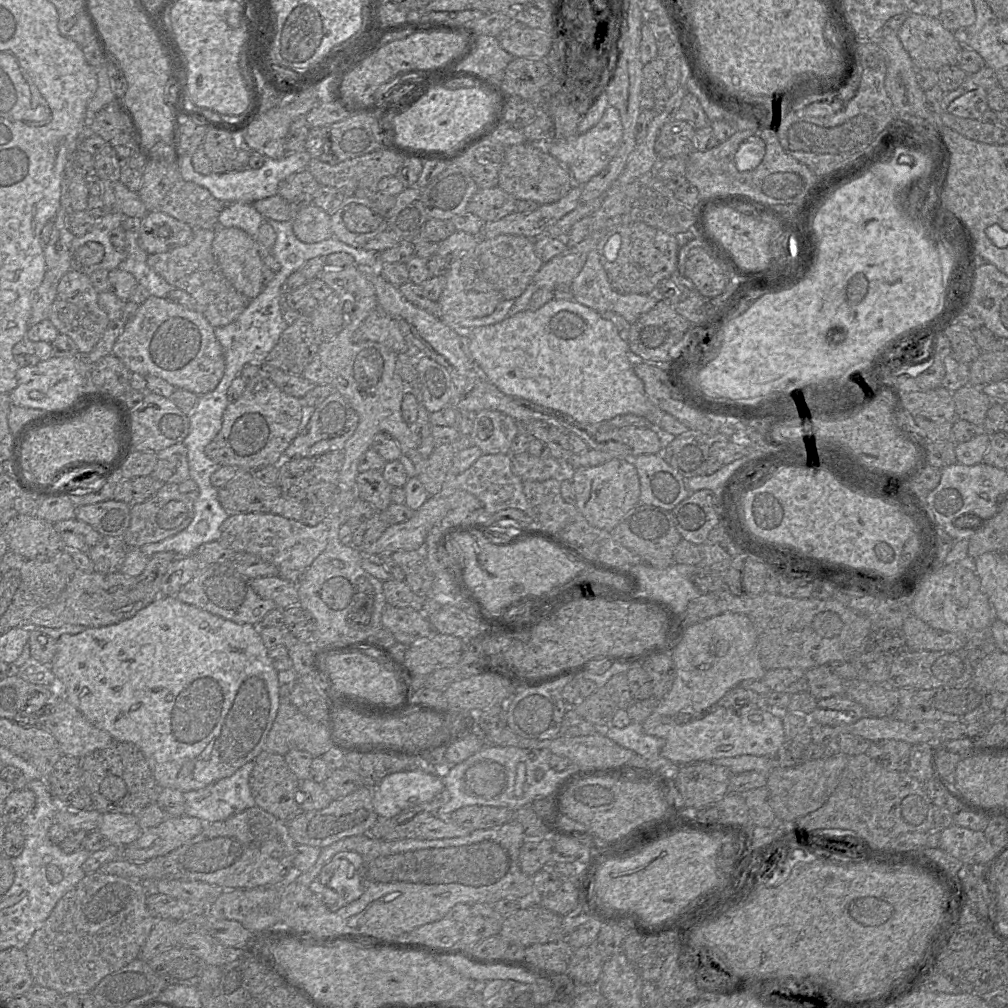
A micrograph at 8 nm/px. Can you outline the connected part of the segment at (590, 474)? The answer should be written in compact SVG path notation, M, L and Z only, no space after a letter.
M615 458L602 465L569 471L575 505L590 525L611 531L639 503L640 483L631 459Z

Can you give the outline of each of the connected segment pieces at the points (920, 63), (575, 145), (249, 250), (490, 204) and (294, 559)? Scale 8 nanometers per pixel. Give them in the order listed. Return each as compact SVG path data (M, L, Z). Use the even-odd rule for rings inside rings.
M909 14L897 35L917 69L938 71L946 65L957 65L963 49L938 17Z
M609 106L600 121L583 134L575 134L565 139L552 140L543 144L546 151L560 162L569 172L573 186L583 186L592 177L600 173L619 150L623 126L619 111Z
M217 227L212 243L217 263L240 293L254 299L262 289L263 261L256 239L235 227Z
M499 186L480 188L469 202L467 211L486 222L495 221L516 212L517 201Z
M274 513L230 514L221 525L219 541L236 553L251 553L278 568L278 576L298 582L313 561L328 544L329 527L326 522L308 526Z

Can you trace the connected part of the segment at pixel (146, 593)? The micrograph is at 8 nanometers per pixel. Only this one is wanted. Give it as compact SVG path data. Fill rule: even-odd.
M172 551L155 553L138 576L129 576L120 571L110 574L97 571L84 572L77 568L71 581L55 601L32 613L30 624L48 628L59 628L64 625L83 625L94 628L128 620L161 596L162 577L176 558L178 556ZM121 598L127 598L128 602L121 607L113 607L114 602Z

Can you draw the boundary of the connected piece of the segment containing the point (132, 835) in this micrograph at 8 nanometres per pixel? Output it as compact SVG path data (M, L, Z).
M114 812L103 814L98 830L118 847L134 842L143 832L136 815Z

